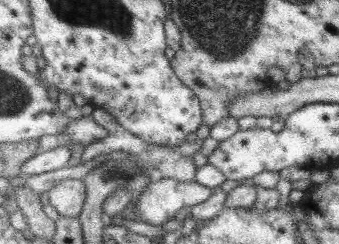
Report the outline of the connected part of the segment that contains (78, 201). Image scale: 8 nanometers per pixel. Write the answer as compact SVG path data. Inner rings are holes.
M64 179L49 191L51 205L62 217L81 217L86 200L84 179Z

